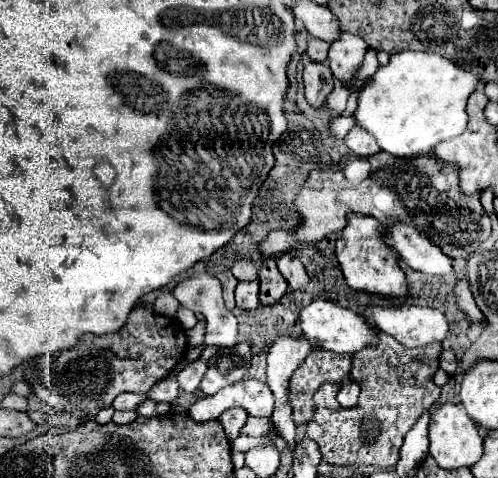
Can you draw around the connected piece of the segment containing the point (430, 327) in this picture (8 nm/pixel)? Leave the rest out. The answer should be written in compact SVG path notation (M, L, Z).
M388 305L366 307L360 313L404 347L424 347L432 341L442 341L448 333L446 315L432 307Z

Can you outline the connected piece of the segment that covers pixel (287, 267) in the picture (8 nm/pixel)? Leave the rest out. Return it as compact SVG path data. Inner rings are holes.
M290 255L280 257L280 259L278 259L278 269L280 269L282 277L288 281L288 287L290 287L292 291L302 289L302 287L310 281L308 271L304 269L302 261L296 259L296 257L290 257Z

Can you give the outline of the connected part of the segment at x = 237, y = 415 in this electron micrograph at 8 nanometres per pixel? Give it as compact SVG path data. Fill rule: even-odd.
M228 409L218 421L222 423L222 427L226 431L226 437L236 439L240 435L240 429L244 427L246 419L248 419L248 413L244 409Z

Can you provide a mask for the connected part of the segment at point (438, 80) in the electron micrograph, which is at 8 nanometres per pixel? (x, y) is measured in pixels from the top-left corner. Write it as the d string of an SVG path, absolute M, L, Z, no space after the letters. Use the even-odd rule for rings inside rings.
M400 51L364 85L354 113L356 125L372 133L380 149L396 157L430 153L440 141L464 133L468 125L466 103L480 81L482 73L466 71L438 53Z

